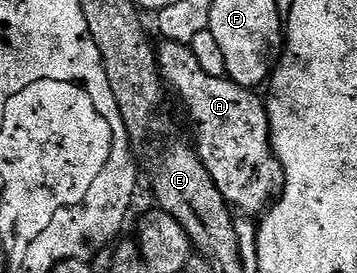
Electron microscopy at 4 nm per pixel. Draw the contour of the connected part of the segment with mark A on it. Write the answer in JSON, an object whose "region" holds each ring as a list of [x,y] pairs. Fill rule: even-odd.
{"region":[[[163,40],[157,55],[164,85],[179,95],[188,118],[199,124],[193,144],[217,190],[240,213],[252,218],[266,213],[285,186],[285,170],[271,149],[266,103],[252,89],[237,86],[226,76],[205,74],[188,45]]]}

